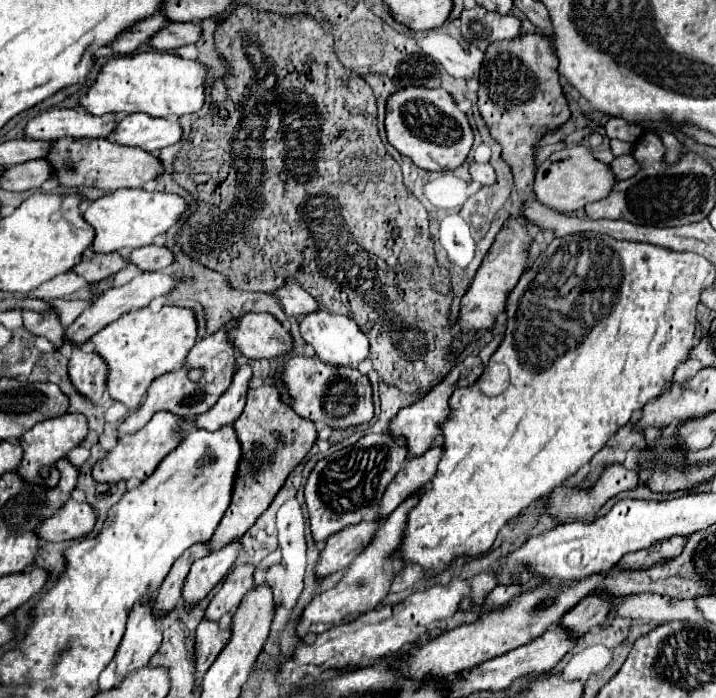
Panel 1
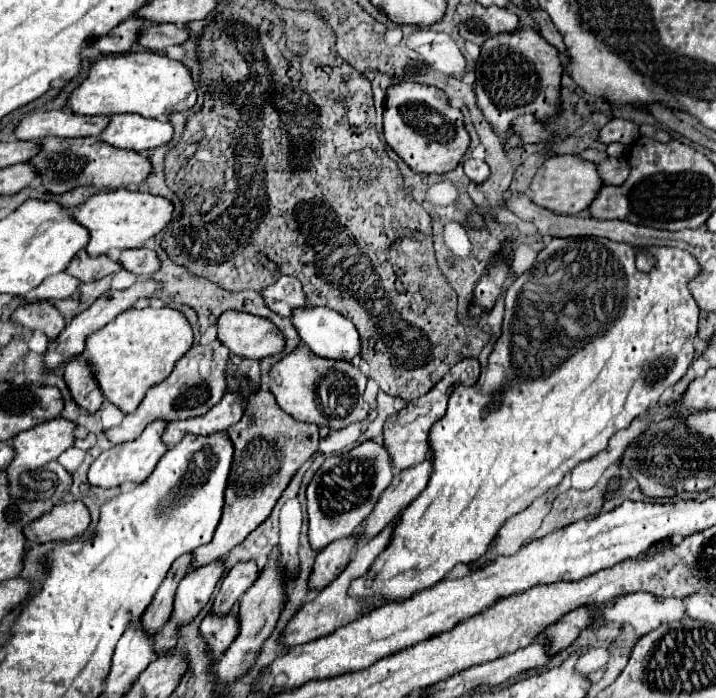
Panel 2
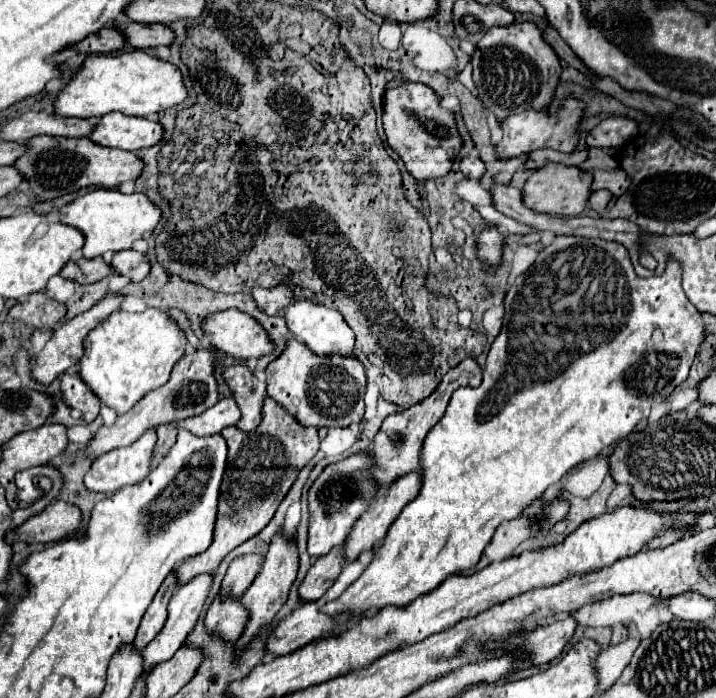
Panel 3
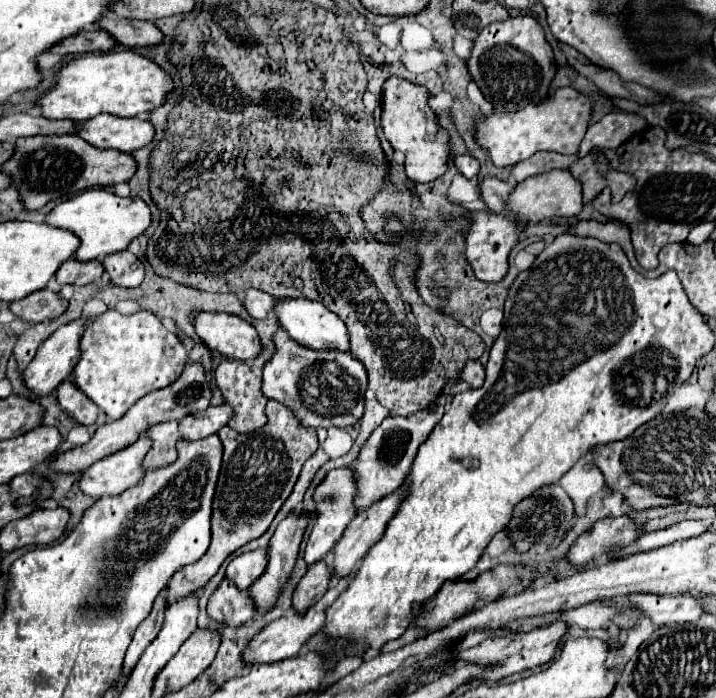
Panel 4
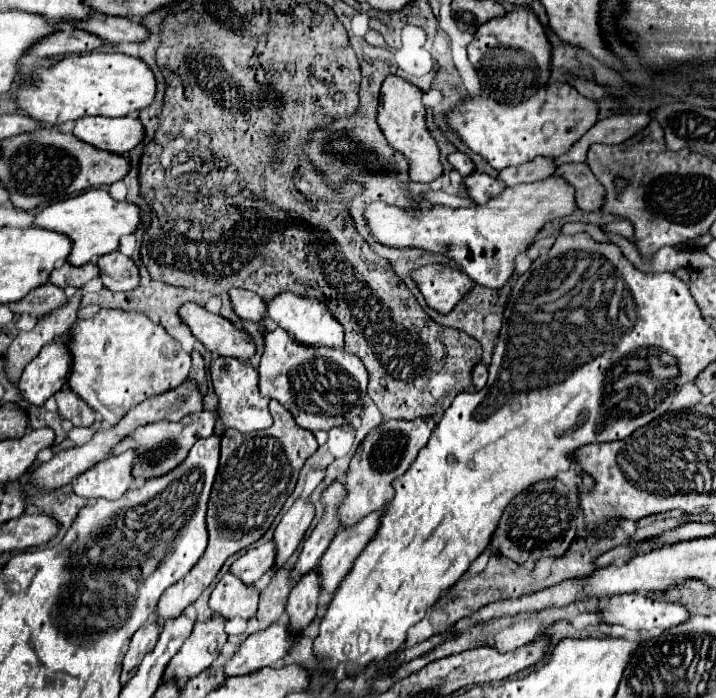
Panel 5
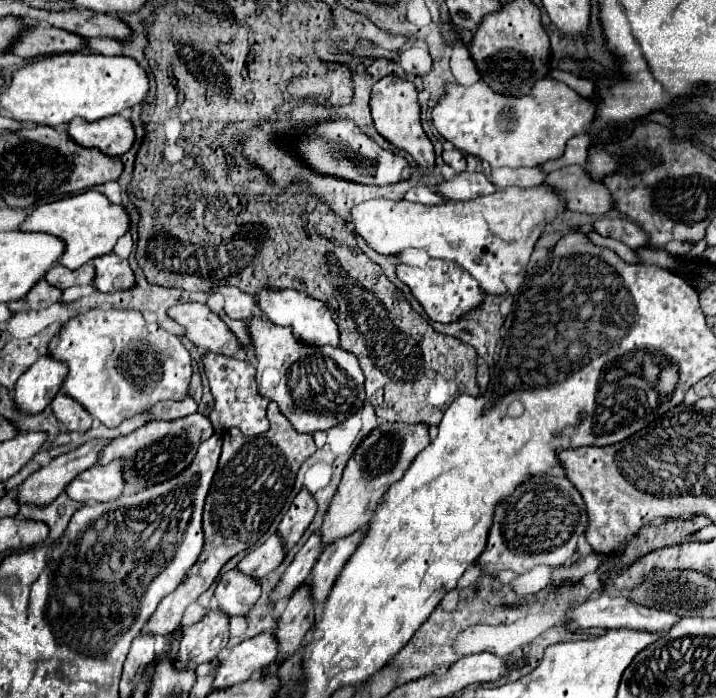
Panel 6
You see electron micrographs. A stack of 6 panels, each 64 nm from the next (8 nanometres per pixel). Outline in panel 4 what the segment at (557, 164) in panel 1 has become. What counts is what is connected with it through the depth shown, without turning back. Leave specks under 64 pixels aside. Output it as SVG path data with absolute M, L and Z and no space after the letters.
M552 170L544 176L536 176L532 180L524 180L516 184L516 188L510 192L508 202L502 212L492 210L480 210L480 212L468 212L470 226L464 228L464 240L466 240L466 262L472 266L472 272L478 280L496 284L508 274L508 256L510 250L522 240L518 224L538 224L544 218L574 218L582 210L582 198L580 198L580 184L572 180L572 174L568 170Z

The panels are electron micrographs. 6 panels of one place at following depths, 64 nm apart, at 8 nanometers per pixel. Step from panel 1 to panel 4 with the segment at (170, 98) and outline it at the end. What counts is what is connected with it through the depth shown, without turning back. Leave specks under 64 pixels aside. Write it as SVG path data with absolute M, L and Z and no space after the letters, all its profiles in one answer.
M134 50L84 54L66 62L56 74L56 84L42 94L36 104L44 118L50 120L74 120L84 122L100 112L112 116L138 116L162 106L164 96L170 92L170 76L158 68L150 58L136 54Z

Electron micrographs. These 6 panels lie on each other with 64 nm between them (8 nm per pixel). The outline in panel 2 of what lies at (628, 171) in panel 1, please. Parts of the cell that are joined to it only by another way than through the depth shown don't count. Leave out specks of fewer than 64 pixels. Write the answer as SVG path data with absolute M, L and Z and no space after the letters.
M606 158L596 164L598 174L606 186L622 186L628 178L628 162L624 158Z

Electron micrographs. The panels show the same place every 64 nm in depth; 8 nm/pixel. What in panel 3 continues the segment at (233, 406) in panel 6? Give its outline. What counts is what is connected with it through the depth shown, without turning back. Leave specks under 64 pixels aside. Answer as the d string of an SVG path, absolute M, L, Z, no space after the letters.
M234 364L222 368L222 378L236 400L242 418L236 428L242 432L250 432L260 424L260 412L266 396L266 384L260 382L244 364Z

